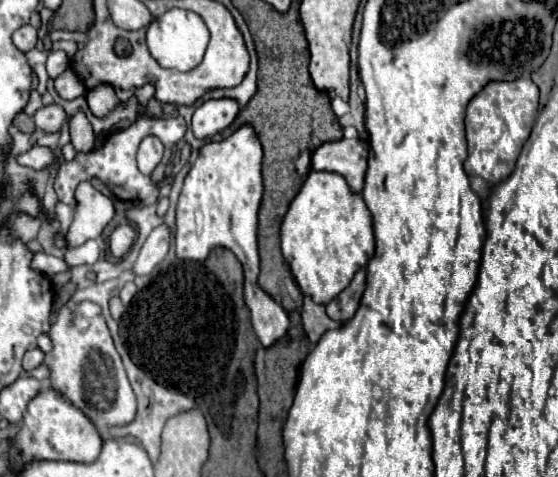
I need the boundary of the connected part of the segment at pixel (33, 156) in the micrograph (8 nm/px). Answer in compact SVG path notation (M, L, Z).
M33 146L29 152L25 152L25 154L21 154L21 156L17 158L19 164L29 166L29 168L33 168L33 170L51 168L53 162L57 162L57 160L59 160L59 158L55 156L55 152L53 152L51 148L47 148L47 146Z

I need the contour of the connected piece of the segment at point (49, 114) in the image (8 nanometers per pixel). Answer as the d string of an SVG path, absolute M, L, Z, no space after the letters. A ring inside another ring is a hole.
M49 104L49 106L39 108L33 120L35 120L35 126L43 132L57 132L61 124L67 120L67 114L59 104Z

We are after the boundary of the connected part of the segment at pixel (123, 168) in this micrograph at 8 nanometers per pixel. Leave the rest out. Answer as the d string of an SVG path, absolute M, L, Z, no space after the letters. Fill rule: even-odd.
M149 114L139 116L129 128L113 132L105 144L101 148L95 148L91 152L79 152L75 156L73 162L65 164L59 162L57 164L57 176L55 176L55 192L59 202L75 208L75 188L81 180L91 180L91 178L99 178L107 188L111 188L111 192L115 196L119 196L119 200L131 200L131 202L143 202L143 204L155 204L159 198L159 182L165 178L167 162L171 158L171 148L173 144L177 144L185 134L185 120L177 118L153 118ZM145 136L157 136L163 146L165 146L165 154L163 160L157 164L155 172L151 172L149 176L141 174L137 166L137 149L141 140Z

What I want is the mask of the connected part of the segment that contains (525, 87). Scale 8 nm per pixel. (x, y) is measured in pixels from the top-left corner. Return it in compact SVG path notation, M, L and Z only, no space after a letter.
M517 78L513 82L491 80L485 88L471 98L465 114L465 134L469 156L465 160L465 172L479 176L485 182L499 184L507 180L515 170L515 160L533 128L537 118L539 88L531 78Z

